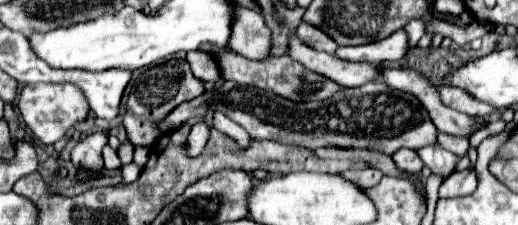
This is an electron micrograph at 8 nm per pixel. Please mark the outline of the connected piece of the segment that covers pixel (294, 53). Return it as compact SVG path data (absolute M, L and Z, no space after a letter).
M293 36L289 42L289 56L293 60L299 60L307 70L323 74L335 80L337 84L351 88L365 84L367 80L375 80L375 68L379 68L375 64L355 64L331 56L327 52L317 52L307 44L303 44L297 36Z

